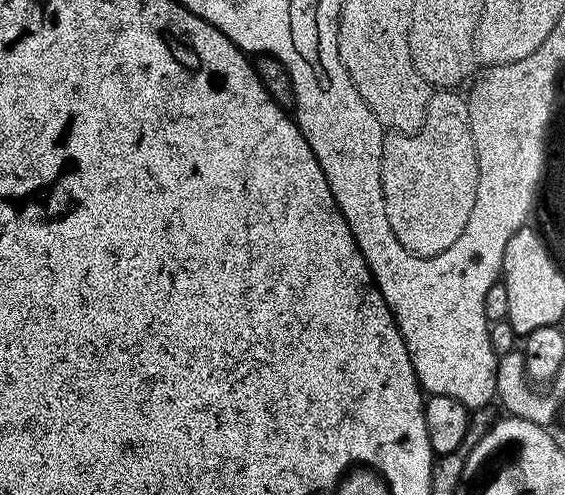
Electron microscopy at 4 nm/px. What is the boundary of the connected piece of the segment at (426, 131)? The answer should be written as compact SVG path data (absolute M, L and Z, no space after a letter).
M454 90L431 91L428 102L428 118L419 132L395 132L383 139L386 147L386 164L383 173L386 190L386 209L390 215L393 232L398 234L400 246L406 244L413 253L440 254L456 242L463 221L474 202L475 183L478 180L478 145L470 129L470 106Z

